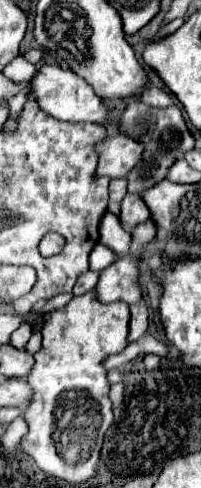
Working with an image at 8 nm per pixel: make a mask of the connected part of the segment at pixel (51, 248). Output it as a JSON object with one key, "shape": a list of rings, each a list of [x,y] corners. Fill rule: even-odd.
{"shape":[[[42,239],[39,244],[39,251],[44,257],[51,257],[60,253],[64,247],[65,240],[61,239]]]}

